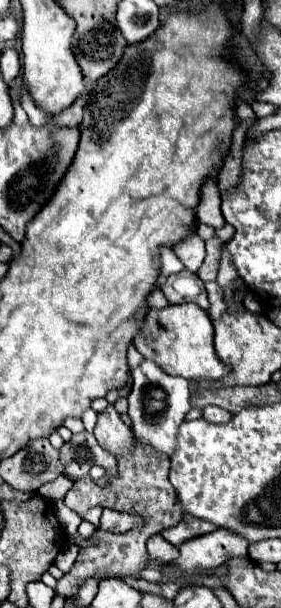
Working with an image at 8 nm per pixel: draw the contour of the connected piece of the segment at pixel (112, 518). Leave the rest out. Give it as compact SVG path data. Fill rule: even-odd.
M103 509L101 515L101 527L103 531L111 531L111 533L125 533L133 527L139 525L139 517L137 515L129 515L129 513L119 513L113 509Z

